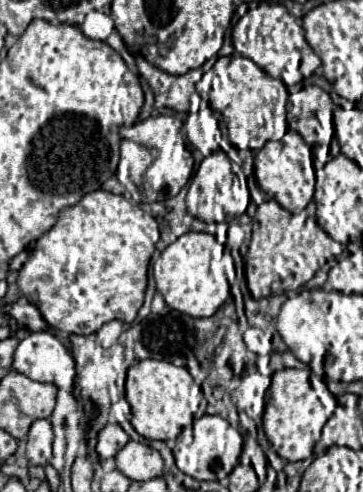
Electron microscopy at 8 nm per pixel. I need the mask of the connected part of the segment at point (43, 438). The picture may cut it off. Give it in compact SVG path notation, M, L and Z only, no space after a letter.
M39 418L31 424L27 434L27 460L33 466L45 466L51 460L53 428L47 418Z

